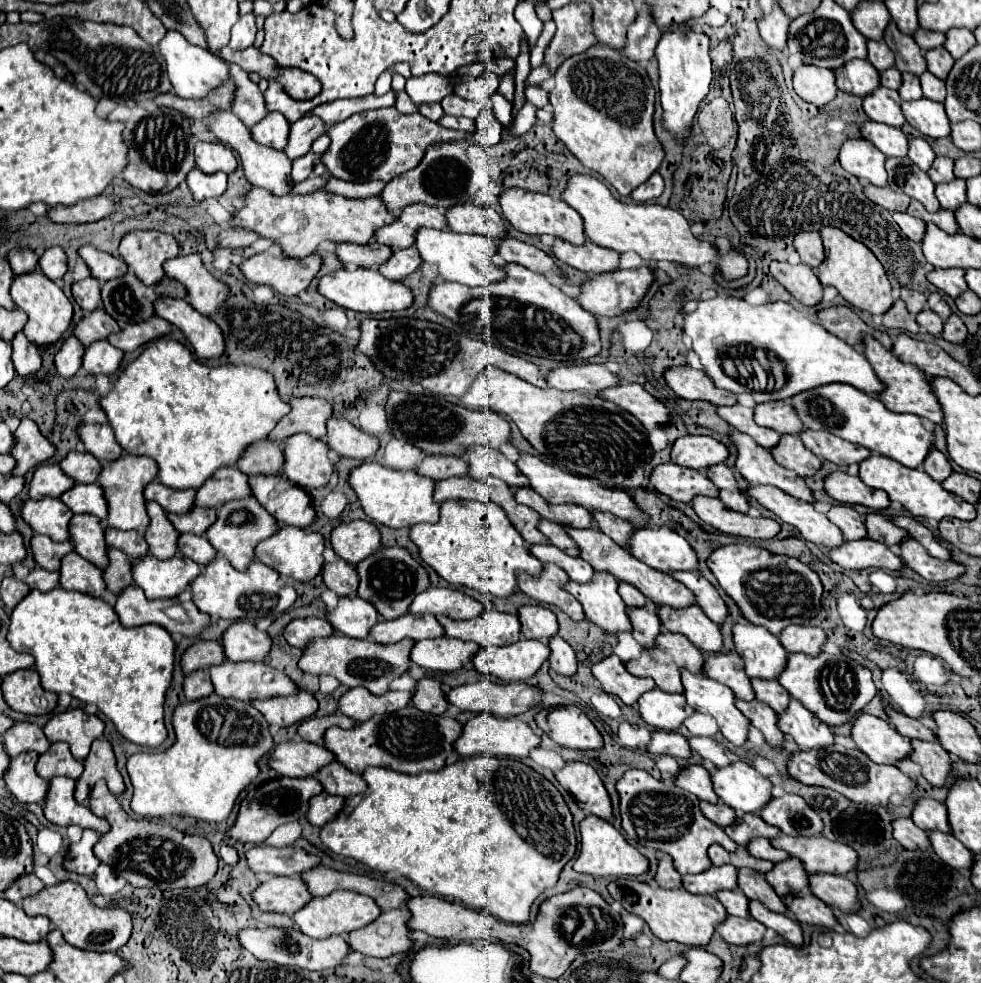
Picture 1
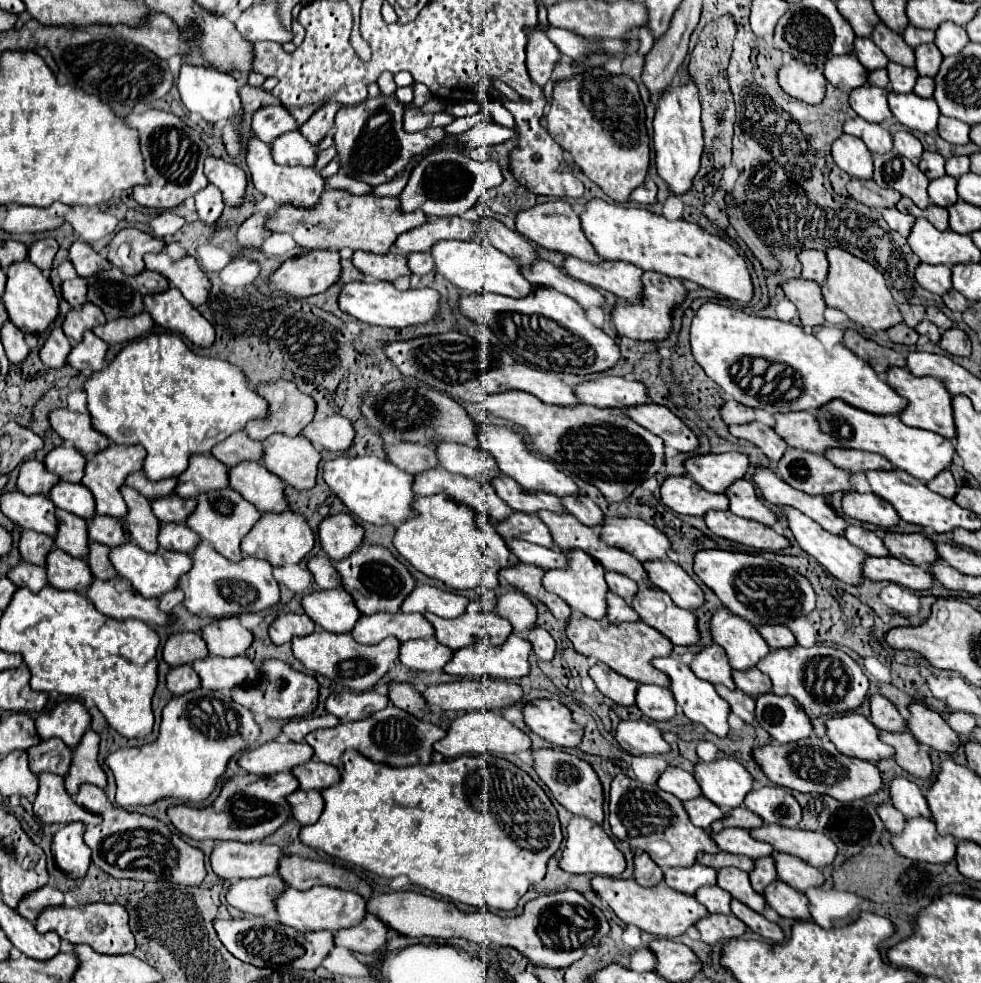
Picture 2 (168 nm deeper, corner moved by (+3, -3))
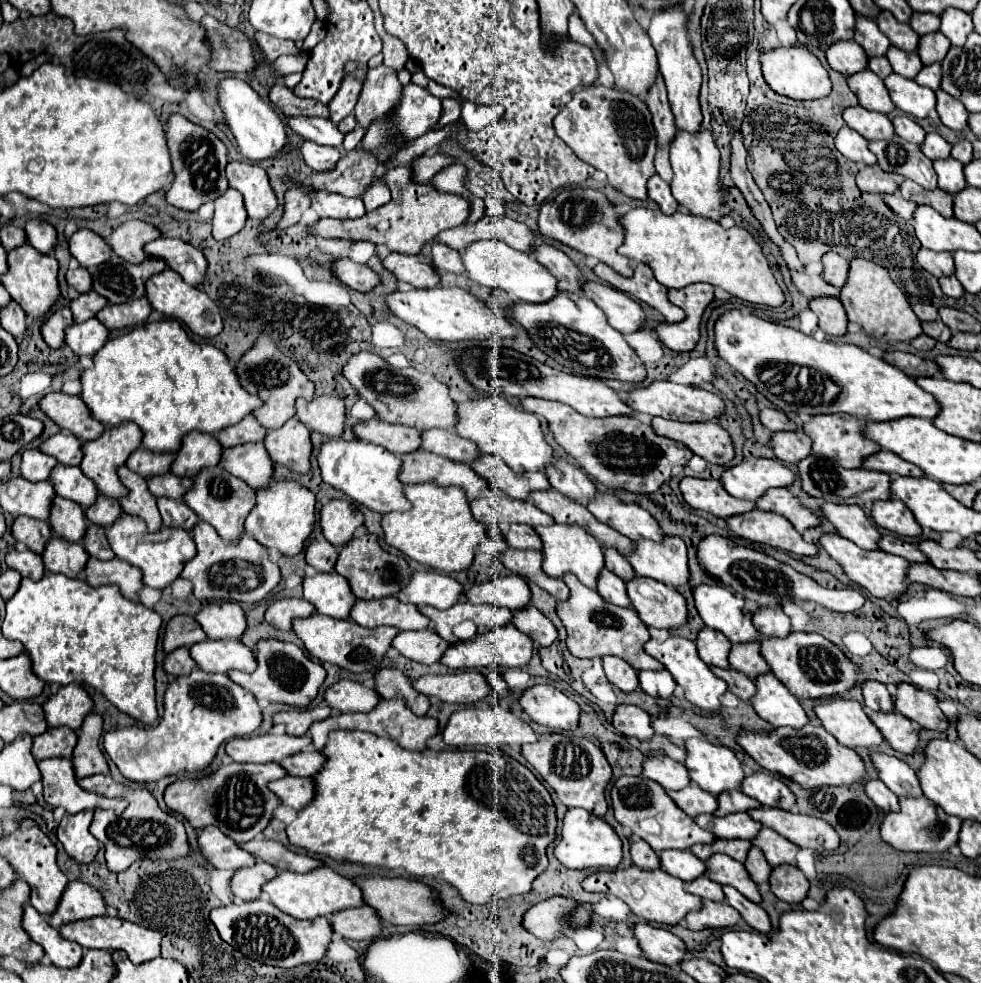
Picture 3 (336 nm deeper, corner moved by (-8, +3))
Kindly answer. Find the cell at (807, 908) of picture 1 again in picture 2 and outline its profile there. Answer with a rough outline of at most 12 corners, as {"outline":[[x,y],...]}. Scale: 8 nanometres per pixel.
{"outline":[[783,881],[765,887],[765,901],[781,917],[809,921],[805,893]]}

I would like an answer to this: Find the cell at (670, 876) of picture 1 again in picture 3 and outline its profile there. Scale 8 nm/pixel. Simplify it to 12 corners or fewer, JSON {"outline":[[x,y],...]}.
{"outline":[[634,839],[630,855],[644,871],[660,869],[660,857],[642,839]]}

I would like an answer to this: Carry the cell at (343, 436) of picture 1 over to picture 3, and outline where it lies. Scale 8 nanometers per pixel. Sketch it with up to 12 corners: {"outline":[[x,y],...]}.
{"outline":[[338,397],[296,403],[296,417],[328,437],[342,437],[346,411]]}

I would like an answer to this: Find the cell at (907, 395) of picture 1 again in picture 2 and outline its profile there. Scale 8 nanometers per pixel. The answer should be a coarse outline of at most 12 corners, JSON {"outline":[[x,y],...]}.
{"outline":[[889,369],[887,383],[909,401],[905,425],[957,435],[953,395],[933,377]]}

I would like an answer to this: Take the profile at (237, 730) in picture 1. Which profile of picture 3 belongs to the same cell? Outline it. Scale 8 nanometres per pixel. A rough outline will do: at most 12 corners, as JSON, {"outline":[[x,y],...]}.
{"outline":[[228,675],[180,677],[158,727],[104,735],[132,783],[200,775],[262,725]]}

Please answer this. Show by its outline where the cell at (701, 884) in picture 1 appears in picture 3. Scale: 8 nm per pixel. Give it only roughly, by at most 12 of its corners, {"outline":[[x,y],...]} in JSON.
{"outline":[[692,851],[660,853],[662,869],[690,883],[708,865]]}

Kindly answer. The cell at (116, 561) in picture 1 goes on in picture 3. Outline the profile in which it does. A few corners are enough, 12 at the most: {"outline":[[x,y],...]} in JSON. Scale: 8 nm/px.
{"outline":[[88,525],[84,549],[100,561],[116,559],[106,531]]}

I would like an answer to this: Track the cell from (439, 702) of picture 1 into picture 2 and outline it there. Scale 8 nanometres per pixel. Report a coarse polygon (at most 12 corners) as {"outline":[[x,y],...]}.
{"outline":[[389,683],[389,703],[417,719],[427,715],[427,703],[413,687]]}

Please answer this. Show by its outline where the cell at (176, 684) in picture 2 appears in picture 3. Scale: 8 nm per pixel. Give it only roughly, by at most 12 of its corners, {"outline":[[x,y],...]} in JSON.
{"outline":[[186,647],[172,651],[164,669],[182,677],[196,669],[196,661]]}

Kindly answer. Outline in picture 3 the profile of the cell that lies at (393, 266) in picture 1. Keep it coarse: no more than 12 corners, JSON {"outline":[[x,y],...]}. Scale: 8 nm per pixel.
{"outline":[[442,243],[432,245],[436,269],[464,273],[460,253]]}

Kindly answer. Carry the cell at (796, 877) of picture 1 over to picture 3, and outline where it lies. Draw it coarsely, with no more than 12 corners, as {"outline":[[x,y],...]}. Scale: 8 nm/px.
{"outline":[[752,847],[744,863],[756,883],[768,883],[772,867],[764,853]]}

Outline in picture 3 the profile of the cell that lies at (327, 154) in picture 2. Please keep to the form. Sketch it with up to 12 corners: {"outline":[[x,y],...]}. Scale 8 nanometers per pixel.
{"outline":[[356,127],[344,137],[342,153],[356,149],[364,129]]}

